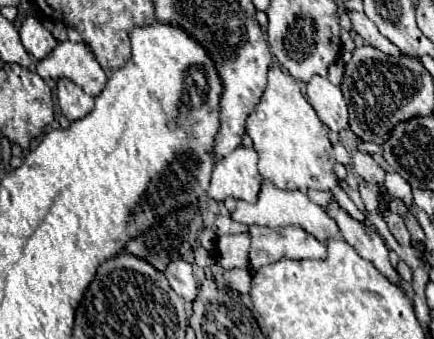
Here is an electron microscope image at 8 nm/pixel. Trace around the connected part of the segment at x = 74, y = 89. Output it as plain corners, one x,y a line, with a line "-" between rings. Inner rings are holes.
59,80
57,100
59,100
61,112
67,116
69,122
75,122
77,118
87,116
93,110
93,98
89,94
85,94
71,80

